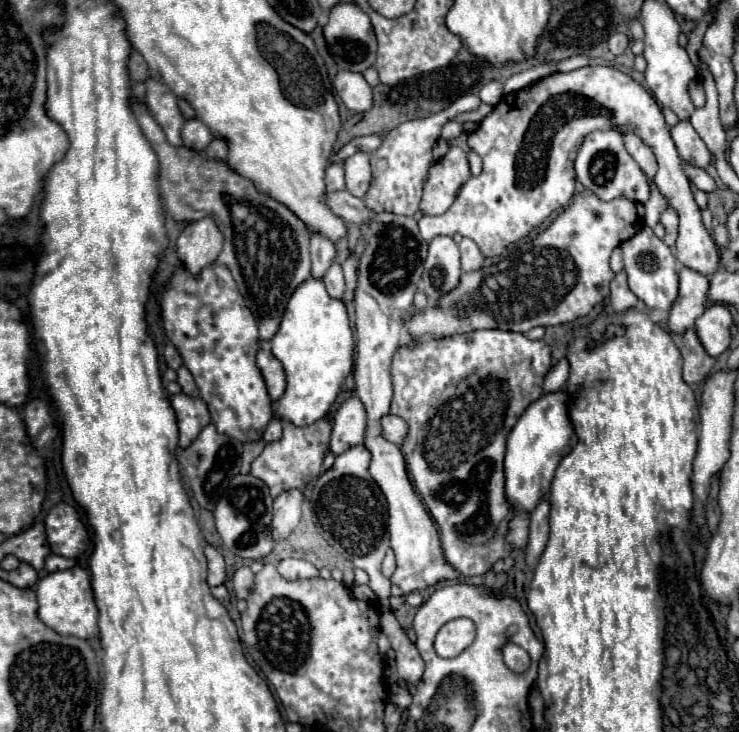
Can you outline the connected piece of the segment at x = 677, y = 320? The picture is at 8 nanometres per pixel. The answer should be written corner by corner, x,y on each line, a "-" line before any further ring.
680,266
680,292
668,316
670,332
680,336
686,328
694,328
696,318
702,316
702,312
706,310
708,286
708,276
702,276
692,268

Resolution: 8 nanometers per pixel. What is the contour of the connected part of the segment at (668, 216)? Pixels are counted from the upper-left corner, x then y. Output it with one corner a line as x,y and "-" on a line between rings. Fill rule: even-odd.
668,208
668,210
662,214
660,222
666,226
666,236
664,236
664,242
672,248
672,244
676,242
676,212
674,212
672,208

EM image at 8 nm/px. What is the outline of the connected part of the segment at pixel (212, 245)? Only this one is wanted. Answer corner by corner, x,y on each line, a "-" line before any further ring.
202,218
184,228
184,232
176,242
176,252
182,266
192,276
198,276
202,268
210,266
218,258
222,242
224,238
216,228
216,224
210,218

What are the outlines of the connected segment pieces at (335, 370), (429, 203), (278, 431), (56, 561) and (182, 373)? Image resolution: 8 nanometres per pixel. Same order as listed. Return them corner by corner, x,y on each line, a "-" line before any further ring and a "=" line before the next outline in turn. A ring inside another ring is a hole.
308,278
288,300
280,328
270,344
272,354
286,372
286,390
272,406
274,416
294,426
308,426
324,418
354,364
354,338
342,300
332,300
322,280
=
452,146
448,154
430,168
420,210
424,214
444,214
454,204
458,190
470,176
466,152
458,146
=
274,418
274,420
268,424
268,428
264,430
264,436
262,436
262,440
268,444
268,442
280,440
280,438
282,438
282,422
280,422
278,418
=
50,554
45,561
45,569
48,572
55,572
58,570
66,570
74,567
77,564
76,559
64,558
56,554
=
180,366
180,368
178,368
178,384
182,386
182,392
184,392
184,394
194,396
194,398
200,396
198,386
194,384
194,378
190,376
190,370
188,370
186,366

